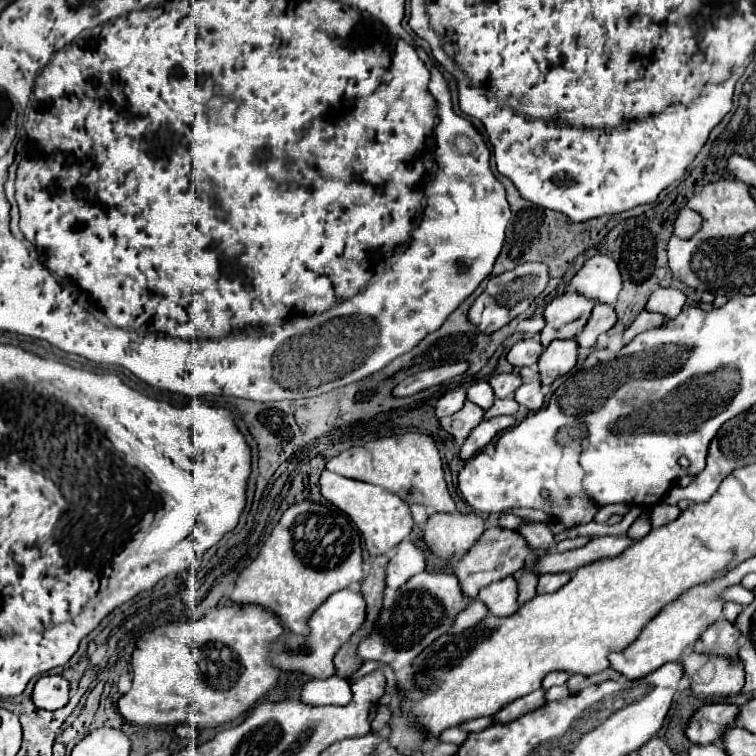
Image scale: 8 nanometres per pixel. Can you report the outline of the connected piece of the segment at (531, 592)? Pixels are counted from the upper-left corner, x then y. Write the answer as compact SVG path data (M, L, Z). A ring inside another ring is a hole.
M524 570L520 576L520 584L518 584L518 588L520 588L518 602L526 604L528 600L532 600L536 596L536 586L538 586L538 574Z

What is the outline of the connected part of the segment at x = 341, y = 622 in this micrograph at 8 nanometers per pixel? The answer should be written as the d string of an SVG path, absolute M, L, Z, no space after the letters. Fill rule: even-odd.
M350 588L334 592L310 618L310 634L308 636L296 636L286 632L276 644L272 652L272 662L282 672L302 672L312 678L328 678L332 676L332 658L338 646L350 640L350 636L364 624L366 620L366 602L360 596L360 592L354 592Z

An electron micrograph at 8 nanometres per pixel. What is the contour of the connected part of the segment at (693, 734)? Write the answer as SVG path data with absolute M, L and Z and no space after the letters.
M706 704L690 718L686 736L694 744L714 744L736 724L736 718L738 706L734 704Z

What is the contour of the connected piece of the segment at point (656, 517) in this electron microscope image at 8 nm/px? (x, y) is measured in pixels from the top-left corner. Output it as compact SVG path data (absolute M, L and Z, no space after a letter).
M660 502L660 504L656 504L656 506L652 508L650 522L652 522L652 528L660 528L660 526L664 526L664 524L676 520L678 516L680 516L680 508L678 508L676 504L672 506L672 504Z

